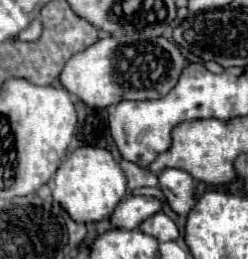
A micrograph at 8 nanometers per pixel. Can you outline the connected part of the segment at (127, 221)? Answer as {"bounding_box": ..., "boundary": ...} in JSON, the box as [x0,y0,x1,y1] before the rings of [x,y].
{"bounding_box":[110,196,162,230],"boundary":[[[130,196],[116,206],[110,222],[116,228],[134,230],[140,222],[144,222],[148,216],[154,216],[158,210],[162,210],[160,200],[152,196]]]}

